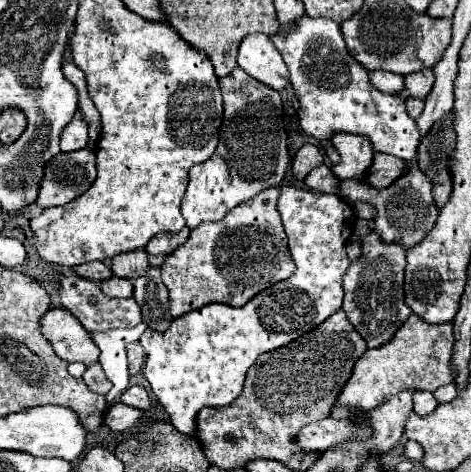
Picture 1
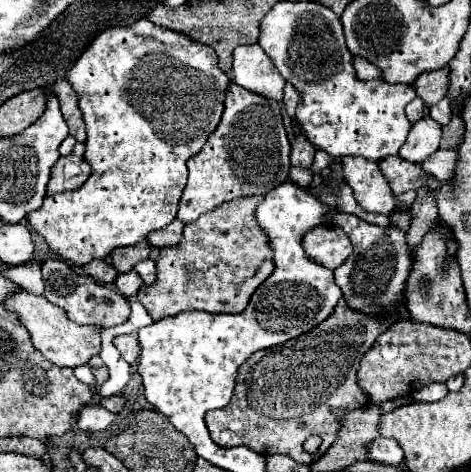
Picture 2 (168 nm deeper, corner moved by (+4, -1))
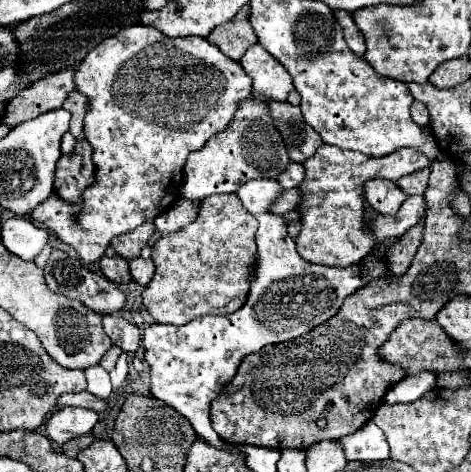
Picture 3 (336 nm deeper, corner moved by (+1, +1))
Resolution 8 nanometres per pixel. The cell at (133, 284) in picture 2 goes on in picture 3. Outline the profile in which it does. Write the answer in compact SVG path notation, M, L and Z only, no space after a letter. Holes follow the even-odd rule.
M142 257L132 259L130 261L130 275L138 285L146 287L154 277L154 263L150 259L142 259Z

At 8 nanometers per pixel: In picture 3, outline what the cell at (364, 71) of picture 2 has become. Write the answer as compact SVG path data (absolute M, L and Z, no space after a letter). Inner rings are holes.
M336 13L336 19L340 19L340 25L344 29L344 39L346 39L350 51L354 55L358 55L358 57L364 57L364 53L366 53L366 41L364 41L360 29L354 25L352 15L350 13Z

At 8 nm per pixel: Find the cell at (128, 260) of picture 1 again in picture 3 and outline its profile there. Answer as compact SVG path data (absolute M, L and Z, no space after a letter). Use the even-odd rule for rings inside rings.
M154 223L148 225L140 225L140 229L134 229L132 233L124 233L120 237L112 239L112 249L124 257L126 261L140 257L140 251L144 249L144 245L148 243L150 235L154 233Z

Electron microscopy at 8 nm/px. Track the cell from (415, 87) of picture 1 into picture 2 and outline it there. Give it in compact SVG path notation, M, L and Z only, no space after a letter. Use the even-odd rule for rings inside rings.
M449 67L437 69L437 71L427 71L427 73L419 75L417 81L413 83L413 87L417 89L417 95L423 99L425 107L439 103L449 91Z

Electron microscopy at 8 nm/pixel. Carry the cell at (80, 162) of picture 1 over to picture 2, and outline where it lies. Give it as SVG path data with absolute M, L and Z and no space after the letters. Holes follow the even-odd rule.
M77 143L71 155L59 157L59 161L51 169L47 195L63 193L63 191L75 191L89 179L91 167L83 155L85 155L85 145Z

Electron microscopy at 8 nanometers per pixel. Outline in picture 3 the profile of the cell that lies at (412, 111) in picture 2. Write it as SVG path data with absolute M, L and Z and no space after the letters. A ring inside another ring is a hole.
M414 101L412 107L410 107L410 113L412 113L412 119L418 123L418 125L428 125L430 119L428 119L428 109L424 103L420 101Z

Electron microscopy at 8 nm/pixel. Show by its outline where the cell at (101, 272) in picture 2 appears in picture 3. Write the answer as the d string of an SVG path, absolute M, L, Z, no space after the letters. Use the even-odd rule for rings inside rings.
M102 257L100 259L100 271L114 283L126 285L132 281L130 271L128 271L128 261L122 257Z

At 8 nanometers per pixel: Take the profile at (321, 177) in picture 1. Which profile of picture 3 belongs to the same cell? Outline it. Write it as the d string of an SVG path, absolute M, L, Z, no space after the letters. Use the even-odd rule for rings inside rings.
M288 163L288 169L278 177L280 185L284 185L284 189L292 189L298 187L304 181L304 167L300 163Z

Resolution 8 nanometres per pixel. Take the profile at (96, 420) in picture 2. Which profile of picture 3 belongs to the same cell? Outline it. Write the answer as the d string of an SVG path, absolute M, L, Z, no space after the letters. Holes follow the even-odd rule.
M62 407L58 409L46 425L46 435L58 445L64 445L70 439L86 435L98 423L98 413L84 407Z

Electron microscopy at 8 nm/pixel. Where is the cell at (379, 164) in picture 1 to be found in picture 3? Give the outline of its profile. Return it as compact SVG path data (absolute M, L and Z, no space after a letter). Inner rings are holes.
M420 169L418 173L410 173L410 175L404 175L396 181L396 185L408 193L408 195L422 195L424 189L426 189L426 183L428 183L428 175L430 175L430 169Z

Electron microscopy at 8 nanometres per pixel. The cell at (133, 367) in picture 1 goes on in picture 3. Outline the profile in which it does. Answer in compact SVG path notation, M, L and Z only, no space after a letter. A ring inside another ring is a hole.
M112 315L102 317L104 331L112 339L112 345L120 347L124 353L136 353L140 347L140 331L126 319L116 319Z

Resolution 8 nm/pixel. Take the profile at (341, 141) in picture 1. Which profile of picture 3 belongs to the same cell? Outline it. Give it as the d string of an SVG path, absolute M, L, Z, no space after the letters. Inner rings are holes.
M368 179L364 181L366 201L382 215L394 215L406 199L406 193L390 179Z

